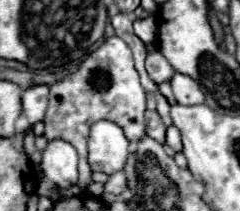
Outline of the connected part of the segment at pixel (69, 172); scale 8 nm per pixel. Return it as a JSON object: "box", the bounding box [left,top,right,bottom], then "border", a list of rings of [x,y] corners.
{"box":[41,140,77,188],"border":[[[51,140],[41,156],[41,168],[47,180],[69,188],[77,182],[77,150],[69,142]]]}

